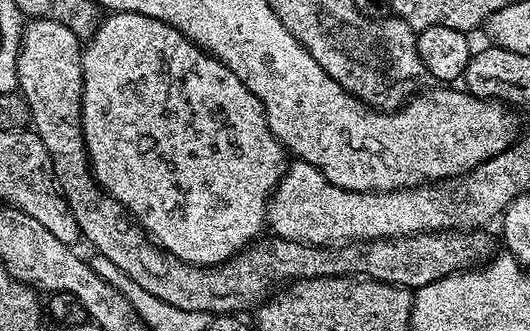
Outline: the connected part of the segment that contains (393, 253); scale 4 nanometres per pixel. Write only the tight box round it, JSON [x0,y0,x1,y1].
[16,17,493,315]

